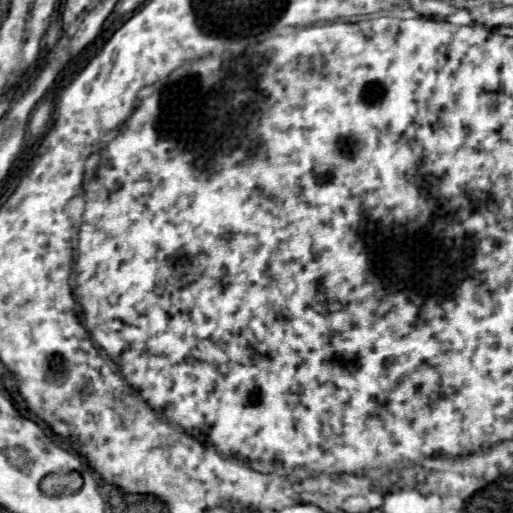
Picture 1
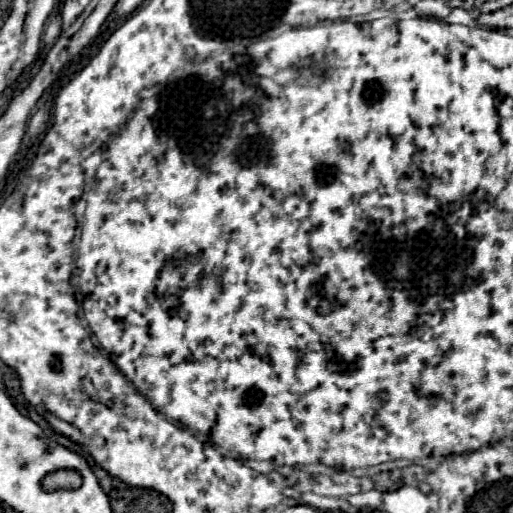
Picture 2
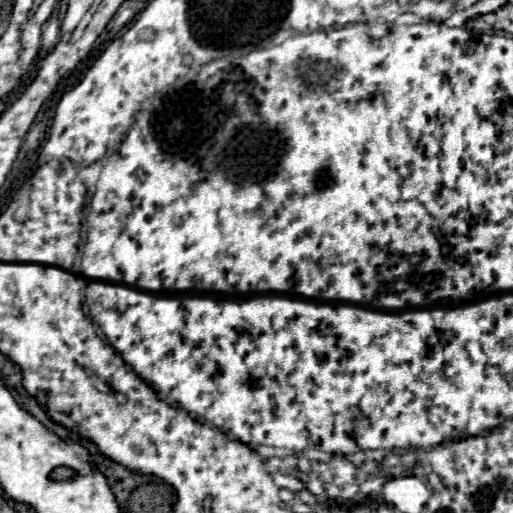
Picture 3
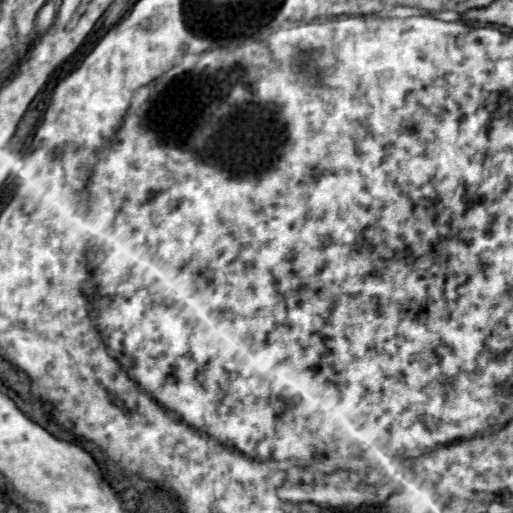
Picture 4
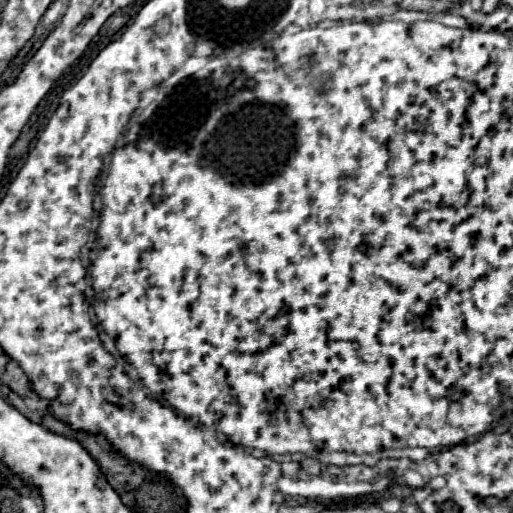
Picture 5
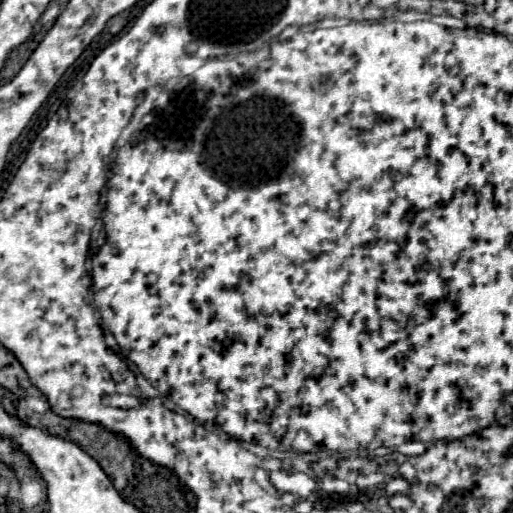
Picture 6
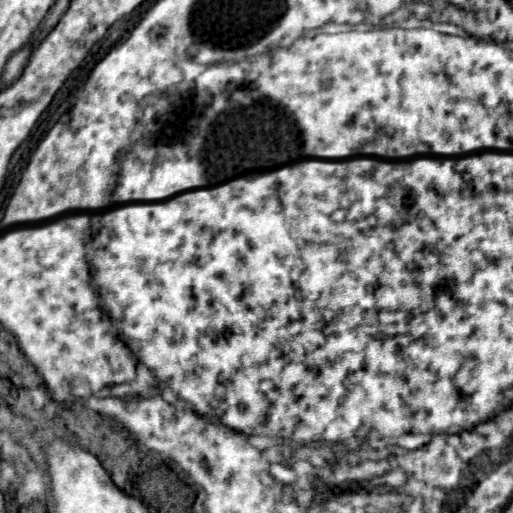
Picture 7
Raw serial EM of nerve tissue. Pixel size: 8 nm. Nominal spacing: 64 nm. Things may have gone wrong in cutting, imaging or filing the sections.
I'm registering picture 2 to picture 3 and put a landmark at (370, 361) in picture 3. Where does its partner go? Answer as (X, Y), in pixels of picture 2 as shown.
(370, 376)

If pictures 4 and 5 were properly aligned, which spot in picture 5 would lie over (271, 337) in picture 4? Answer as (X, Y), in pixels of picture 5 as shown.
(276, 341)

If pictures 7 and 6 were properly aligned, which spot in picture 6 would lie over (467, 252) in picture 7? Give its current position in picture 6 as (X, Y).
(469, 266)

